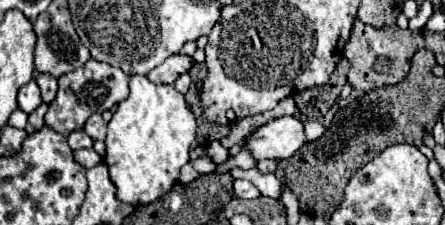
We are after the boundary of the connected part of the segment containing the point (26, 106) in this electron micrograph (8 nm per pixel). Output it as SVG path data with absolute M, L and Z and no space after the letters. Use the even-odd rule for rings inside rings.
M31 79L29 83L25 83L21 89L19 89L19 95L17 95L17 107L25 113L31 113L35 111L39 105L43 103L41 99L41 93L39 93L39 87L37 83Z

